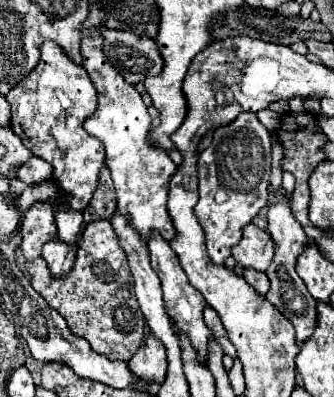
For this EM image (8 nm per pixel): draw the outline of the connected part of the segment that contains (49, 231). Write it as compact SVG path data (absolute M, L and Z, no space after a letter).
M33 206L27 210L21 228L17 230L21 234L21 246L25 258L39 258L41 246L57 236L57 228L53 226L53 210L49 206Z

